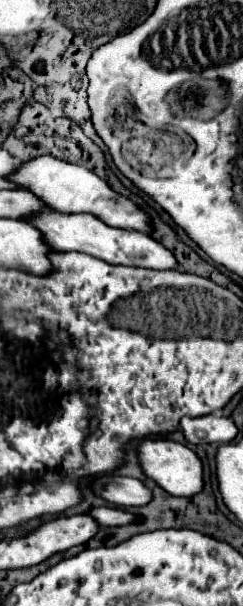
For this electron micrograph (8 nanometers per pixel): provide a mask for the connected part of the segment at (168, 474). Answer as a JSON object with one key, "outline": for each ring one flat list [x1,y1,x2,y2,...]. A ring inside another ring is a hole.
{"outline":[[146,439,138,447,138,455,140,455,140,463,142,463,144,473,152,481,156,481,164,491,168,491,170,495,192,497,204,489,202,461,190,447,186,447,182,443,174,443,170,439,154,439,154,441]]}

